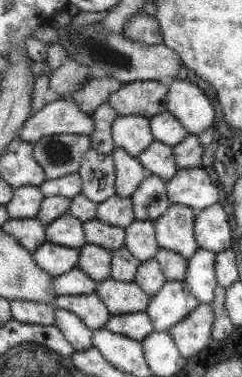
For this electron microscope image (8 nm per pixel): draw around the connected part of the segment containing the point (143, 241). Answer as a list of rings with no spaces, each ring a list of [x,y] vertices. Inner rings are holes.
[[[133,220],[126,228],[124,248],[139,262],[153,258],[159,249],[155,241],[153,221]]]

